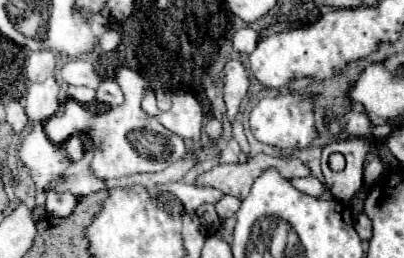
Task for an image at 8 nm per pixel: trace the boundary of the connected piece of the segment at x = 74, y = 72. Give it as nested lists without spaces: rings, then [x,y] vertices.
[[[74,59],[66,63],[60,71],[68,85],[86,85],[90,89],[98,89],[100,79],[94,71],[94,65],[88,59]]]

